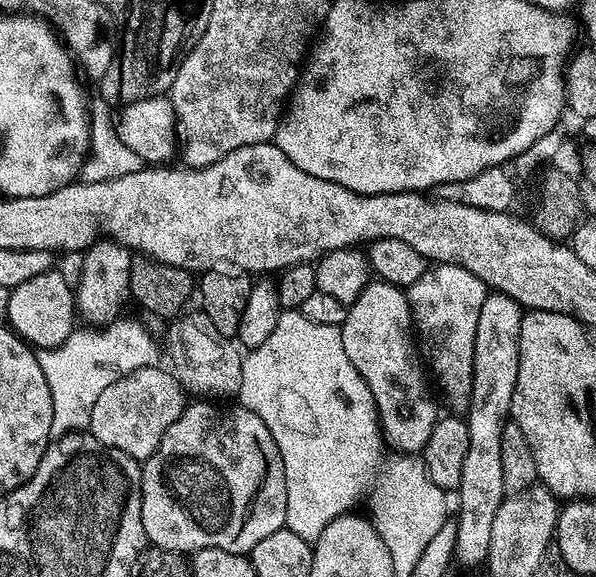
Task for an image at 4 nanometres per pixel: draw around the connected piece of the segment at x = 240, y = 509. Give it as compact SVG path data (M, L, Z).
M218 402L187 403L180 418L164 430L160 446L141 465L142 521L146 539L155 548L183 554L205 548L249 554L256 542L286 527L284 462L268 426L252 410L221 406Z

